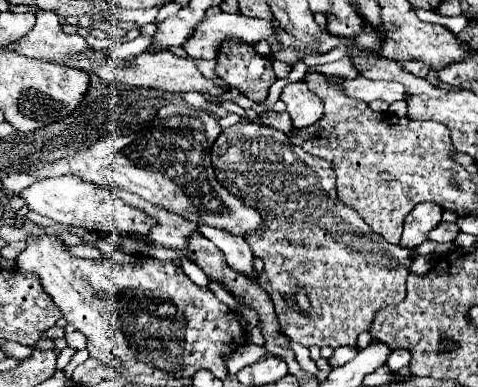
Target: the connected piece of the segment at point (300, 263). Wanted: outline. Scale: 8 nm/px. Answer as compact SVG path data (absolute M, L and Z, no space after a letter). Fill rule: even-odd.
M240 121L224 129L214 141L212 165L218 181L230 193L240 195L242 199L246 199L246 203L272 203L272 211L262 213L264 229L256 231L246 241L252 247L254 255L264 261L258 283L270 295L282 333L290 341L296 341L304 347L352 347L356 345L356 337L362 331L368 331L378 309L398 305L406 297L406 279L410 275L408 267L412 263L412 249L390 245L378 235L374 237L372 229L364 223L364 219L360 219L354 209L340 203L338 197L330 197L330 193L324 193L324 171L334 171L330 169L332 163L320 157L312 157L302 147L294 145L278 129ZM298 289L304 289L308 295L308 311L298 311L296 307L292 307L292 303L286 301L286 297L294 297Z

